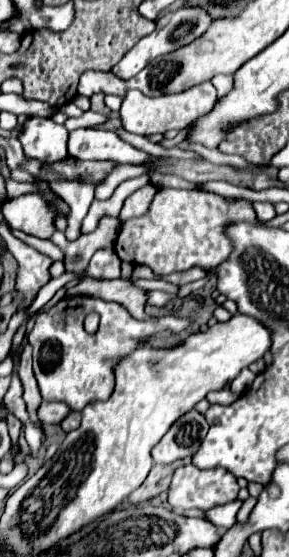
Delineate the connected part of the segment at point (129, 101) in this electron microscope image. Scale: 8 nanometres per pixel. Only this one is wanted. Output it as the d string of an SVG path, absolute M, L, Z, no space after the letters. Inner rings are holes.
M203 82L199 86L189 88L187 92L179 94L165 94L165 96L145 96L139 90L127 90L123 96L123 104L119 110L121 126L127 132L141 134L141 136L151 136L151 134L165 134L167 130L181 130L189 122L197 120L197 116L207 114L215 104L215 86L211 82Z

